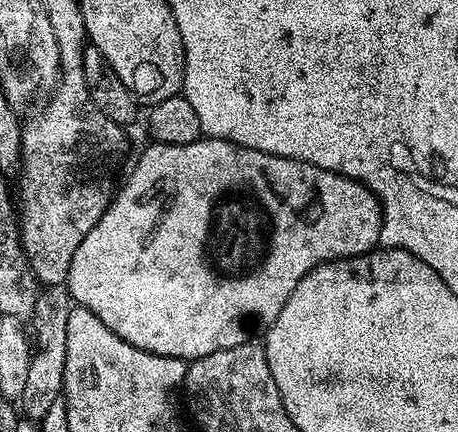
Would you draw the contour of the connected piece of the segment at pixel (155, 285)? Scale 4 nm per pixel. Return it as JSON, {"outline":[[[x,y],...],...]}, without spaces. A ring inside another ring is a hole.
{"outline":[[[207,135],[201,136],[199,141],[185,145],[148,143],[141,151],[132,174],[125,179],[124,186],[115,190],[106,211],[98,219],[98,223],[94,223],[90,235],[86,235],[82,243],[78,243],[78,251],[74,251],[74,259],[70,259],[66,286],[75,304],[98,315],[98,319],[102,319],[102,323],[106,323],[106,327],[110,327],[114,335],[126,339],[126,343],[154,355],[177,357],[187,363],[198,360],[202,355],[214,355],[214,351],[238,347],[253,340],[256,334],[252,333],[259,334],[267,330],[274,319],[278,319],[278,311],[286,307],[286,299],[290,299],[294,287],[298,287],[300,280],[310,270],[326,261],[341,261],[343,257],[357,257],[372,252],[380,242],[383,228],[381,203],[367,187],[359,181],[343,177],[341,173],[314,167],[309,161],[263,153],[245,145],[235,145],[233,141],[214,139]]]}

